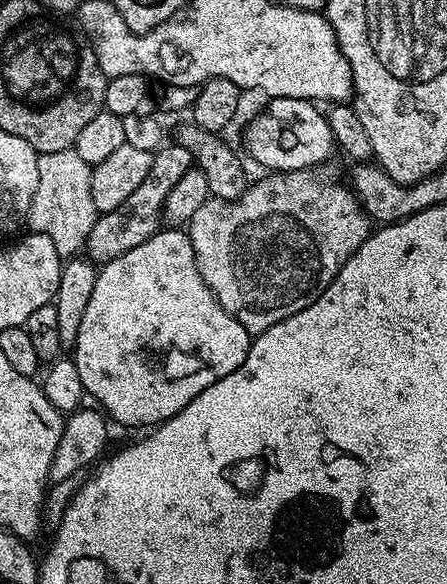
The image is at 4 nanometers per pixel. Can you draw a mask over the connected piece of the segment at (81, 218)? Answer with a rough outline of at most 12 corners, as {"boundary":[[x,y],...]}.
{"boundary":[[76,148],[42,153],[28,228],[62,259],[99,216]]}

